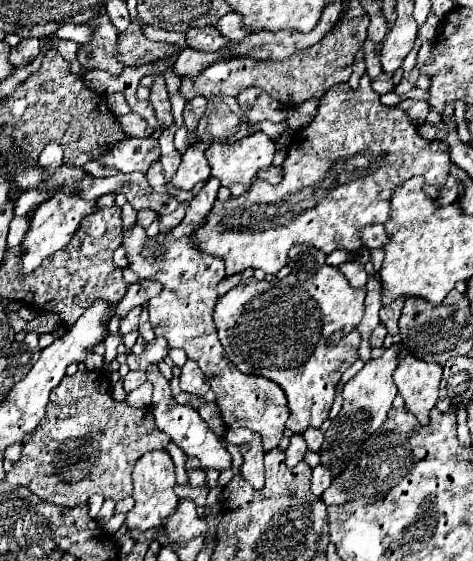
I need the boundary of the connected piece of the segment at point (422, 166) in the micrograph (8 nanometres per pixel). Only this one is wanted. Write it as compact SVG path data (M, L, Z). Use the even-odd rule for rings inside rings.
M363 75L357 89L351 89L347 83L331 87L325 99L321 99L319 113L311 125L293 135L293 143L289 145L287 159L283 163L283 181L271 185L255 179L241 197L233 197L227 203L217 201L207 219L207 227L195 235L195 243L199 243L201 251L223 257L227 263L227 275L235 275L247 267L275 275L285 267L287 251L297 243L315 245L323 253L331 253L335 249L355 253L363 247L359 227L367 223L387 223L391 191L395 191L401 181L421 175L425 179L425 195L435 199L439 195L439 187L443 187L449 177L449 165L451 159L447 143L427 143L421 139L417 129L409 121L405 123L405 117L399 115L397 107L387 107L379 101L379 95L371 89L369 75Z

